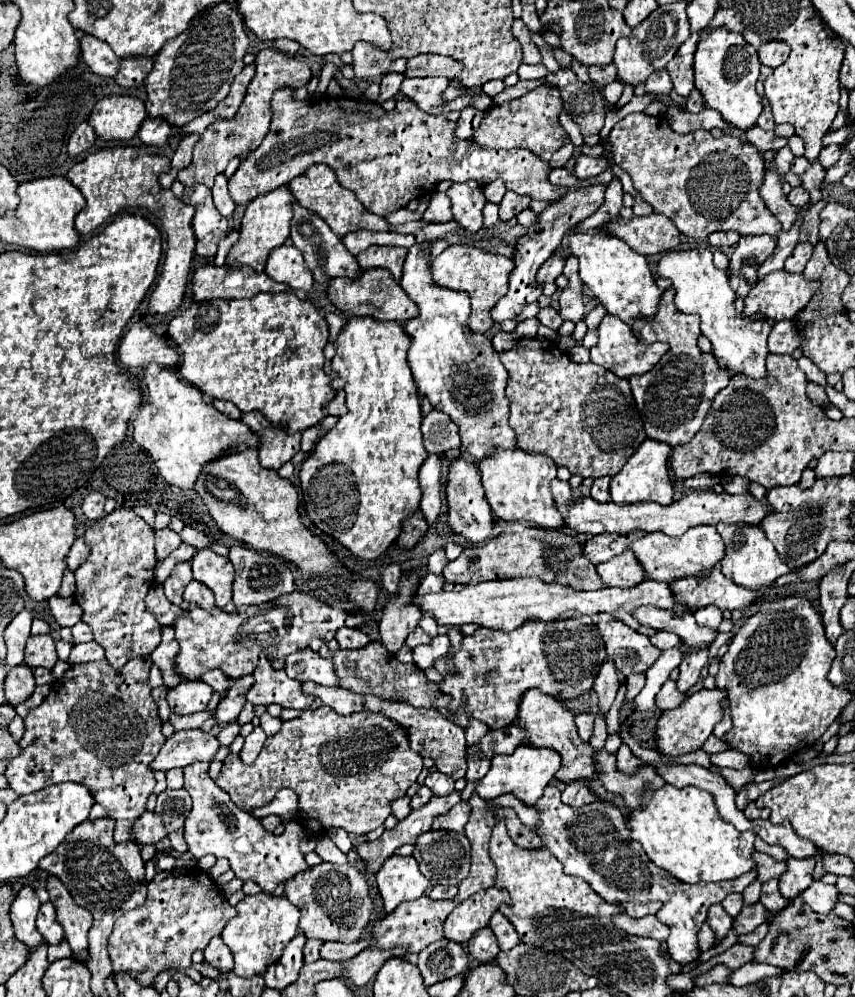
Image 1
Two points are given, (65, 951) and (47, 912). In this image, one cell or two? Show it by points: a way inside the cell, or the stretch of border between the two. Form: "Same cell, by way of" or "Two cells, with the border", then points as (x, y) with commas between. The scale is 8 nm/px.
Two cells, with the border (48, 946), (58, 945), (60, 942), (62, 942), (64, 938)

